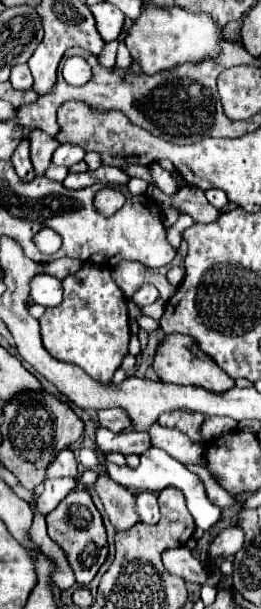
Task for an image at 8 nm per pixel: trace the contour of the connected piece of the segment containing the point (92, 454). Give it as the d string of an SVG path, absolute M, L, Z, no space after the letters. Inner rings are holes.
M82 448L80 450L79 462L86 469L93 469L99 463L96 459L96 451L93 448Z

